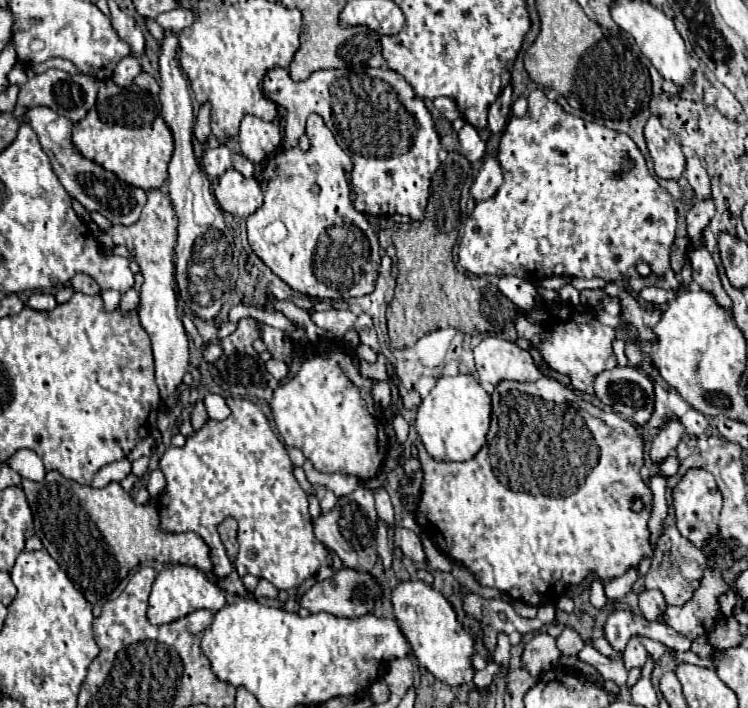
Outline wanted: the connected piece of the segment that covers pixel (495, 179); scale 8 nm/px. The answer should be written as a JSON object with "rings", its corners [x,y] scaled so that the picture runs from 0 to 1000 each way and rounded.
{"rings":[[[660,215],[655,223],[647,226],[647,232],[644,232],[631,266],[628,266],[628,274],[634,277],[636,285],[658,280],[663,274],[663,268],[668,266],[668,260],[671,260],[671,240],[668,240],[663,218],[666,215]]]}

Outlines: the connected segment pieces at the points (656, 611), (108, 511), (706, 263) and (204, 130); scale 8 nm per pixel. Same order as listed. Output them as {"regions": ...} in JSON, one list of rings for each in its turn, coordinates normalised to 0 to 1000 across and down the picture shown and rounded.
{"regions":[[[[861,833],[853,842],[853,850],[856,850],[856,862],[858,862],[864,876],[885,879],[885,867],[888,867],[893,853],[890,853],[888,842],[882,839],[882,833]]],[[[75,664],[61,667],[59,681],[29,678],[29,692],[35,695],[37,712],[45,726],[48,757],[53,757],[64,782],[78,794],[80,805],[91,811],[102,833],[107,833],[118,850],[142,845],[160,825],[160,819],[166,819],[168,811],[187,794],[187,782],[193,782],[193,791],[251,797],[262,799],[270,808],[283,808],[278,771],[265,754],[217,751],[211,715],[182,712],[176,701],[166,695],[176,692],[184,678],[184,672],[171,669],[160,681],[163,686],[158,681],[147,681],[139,689],[123,689],[91,678]]],[[[939,339],[939,345],[936,345],[933,350],[920,347],[920,350],[917,350],[917,364],[922,367],[925,395],[928,395],[939,410],[955,415],[963,432],[976,435],[976,432],[979,432],[979,424],[973,421],[971,410],[968,410],[965,401],[963,401],[963,393],[960,393],[960,381],[957,381],[955,364],[952,364],[952,359],[947,356],[941,339]]],[[[281,144],[267,147],[262,175],[259,175],[259,192],[265,195],[265,201],[275,201],[281,192]]]]}

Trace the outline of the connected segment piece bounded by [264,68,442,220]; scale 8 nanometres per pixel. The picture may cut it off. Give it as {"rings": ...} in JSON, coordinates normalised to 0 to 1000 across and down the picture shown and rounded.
{"rings":[[[364,96],[353,107],[353,133],[380,153],[380,206],[396,209],[398,195],[406,189],[409,167],[422,158],[433,167],[436,178],[449,192],[455,209],[471,220],[471,268],[473,294],[484,302],[497,305],[524,305],[543,302],[551,311],[564,311],[575,277],[578,246],[588,234],[588,195],[578,161],[561,138],[551,130],[551,121],[529,102],[511,96],[492,96],[487,102],[476,99],[425,99],[414,105],[406,116],[393,116],[382,96]]]}

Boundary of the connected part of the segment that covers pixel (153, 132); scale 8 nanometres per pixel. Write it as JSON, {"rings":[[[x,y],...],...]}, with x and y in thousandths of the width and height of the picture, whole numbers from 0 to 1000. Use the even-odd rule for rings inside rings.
{"rings":[[[150,113],[134,116],[128,150],[115,161],[112,169],[99,175],[96,198],[102,212],[152,243],[160,254],[190,268],[217,266],[225,254],[225,229],[230,223],[230,186],[219,178],[214,161],[214,141],[209,133],[184,124],[155,121]]]}

